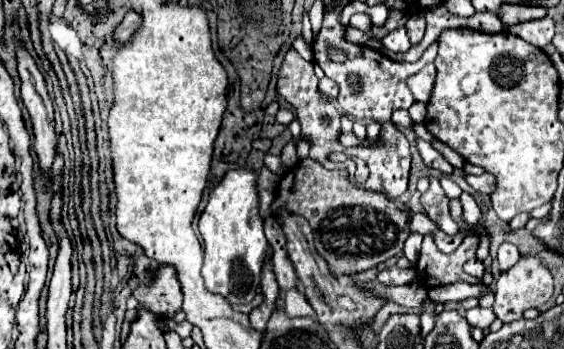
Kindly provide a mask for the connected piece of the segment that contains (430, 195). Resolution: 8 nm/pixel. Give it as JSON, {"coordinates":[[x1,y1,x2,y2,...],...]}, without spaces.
{"coordinates":[[436,177,430,179,430,189,420,197,420,203,424,207,424,213,438,223,438,227,446,233,446,235,456,235,460,231,460,227,456,225,456,221,450,217,450,209,448,209,448,197,444,193,444,189,440,187,440,181]]}

